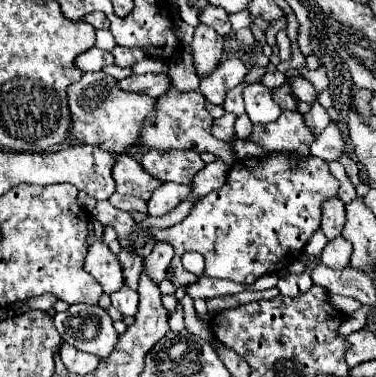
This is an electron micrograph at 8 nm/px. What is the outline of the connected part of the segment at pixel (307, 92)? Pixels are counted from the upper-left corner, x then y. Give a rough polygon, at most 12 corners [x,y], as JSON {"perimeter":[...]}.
{"perimeter":[[291,75],[295,97],[309,105],[315,99],[315,87],[309,81]]}

